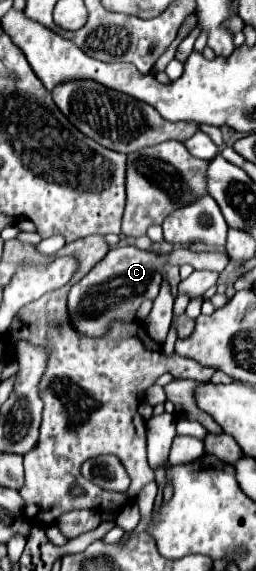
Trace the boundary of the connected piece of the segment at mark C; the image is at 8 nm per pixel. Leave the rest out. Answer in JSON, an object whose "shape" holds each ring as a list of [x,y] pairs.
{"shape":[[[117,246],[111,248],[109,254],[83,278],[79,280],[71,292],[69,292],[69,312],[71,312],[71,322],[75,324],[75,328],[79,328],[79,332],[85,332],[87,336],[103,336],[107,332],[107,324],[117,318],[117,320],[133,320],[137,308],[141,306],[143,300],[147,298],[155,298],[159,292],[159,284],[163,278],[163,266],[165,264],[191,264],[195,270],[215,270],[215,272],[223,272],[225,266],[229,264],[229,256],[223,252],[191,252],[185,248],[173,250],[165,256],[157,256],[155,252],[147,252],[147,250],[139,250],[135,246]]]}

